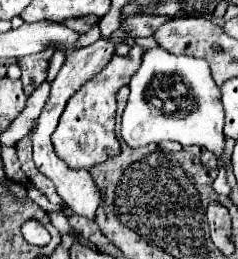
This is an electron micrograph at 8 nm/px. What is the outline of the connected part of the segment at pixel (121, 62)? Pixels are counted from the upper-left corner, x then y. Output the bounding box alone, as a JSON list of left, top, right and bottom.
[53,46,145,168]

